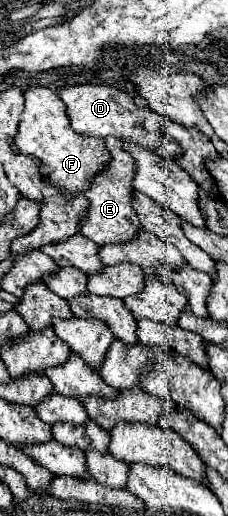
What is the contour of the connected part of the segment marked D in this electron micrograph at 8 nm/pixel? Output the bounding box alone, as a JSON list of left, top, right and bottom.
[57,83,165,147]

